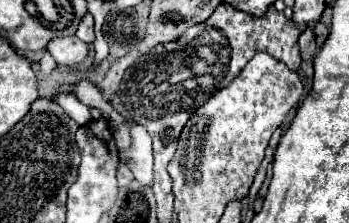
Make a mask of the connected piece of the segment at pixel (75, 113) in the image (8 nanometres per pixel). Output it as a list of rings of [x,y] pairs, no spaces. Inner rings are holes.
[[[61,93],[57,95],[55,101],[63,108],[65,113],[82,126],[91,120],[89,108],[81,103],[74,94]]]

